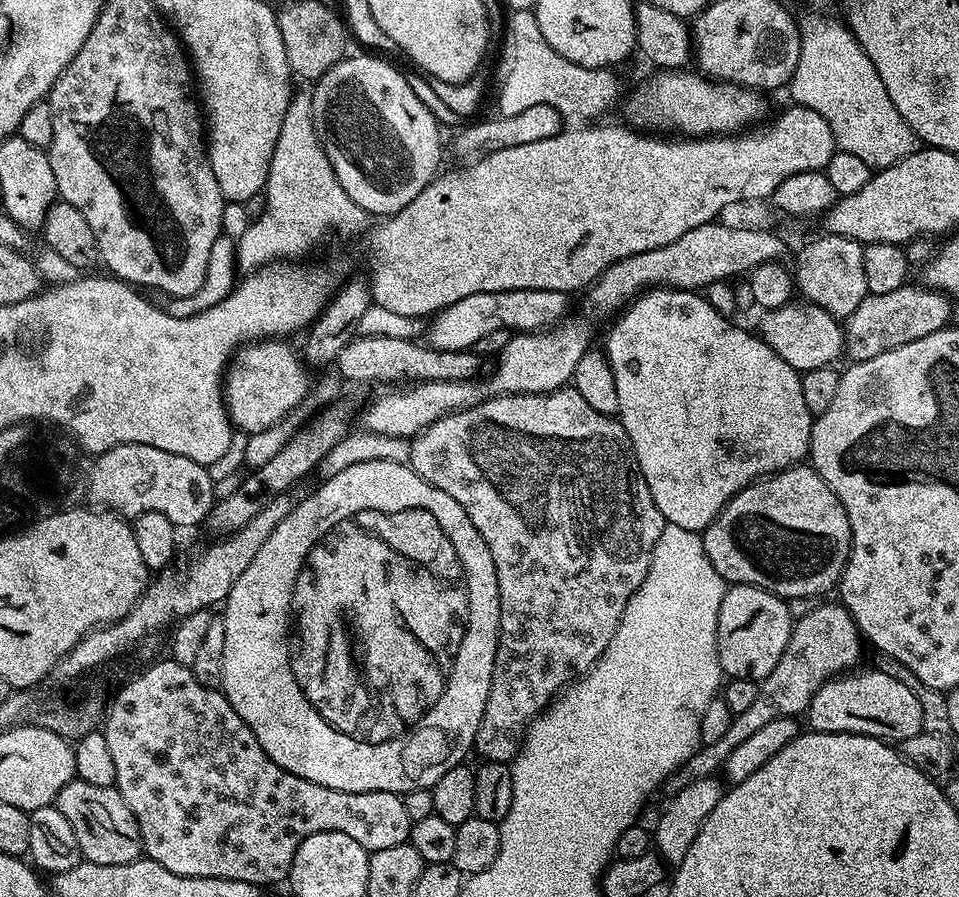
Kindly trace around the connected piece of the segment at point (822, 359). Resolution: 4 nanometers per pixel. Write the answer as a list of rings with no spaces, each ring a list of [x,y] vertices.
[[[789,302],[780,308],[774,308],[763,313],[758,327],[758,335],[765,340],[795,372],[806,373],[810,370],[827,368],[835,365],[836,359],[846,352],[844,343],[844,329],[841,321],[817,304],[807,302]]]

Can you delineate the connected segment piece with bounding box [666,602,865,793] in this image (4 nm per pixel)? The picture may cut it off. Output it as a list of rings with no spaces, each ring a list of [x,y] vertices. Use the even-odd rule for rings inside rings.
[[[820,604],[803,613],[792,625],[792,637],[788,640],[782,658],[778,658],[778,666],[770,670],[765,680],[759,681],[757,698],[754,704],[747,707],[742,713],[733,715],[730,730],[718,742],[703,745],[698,751],[681,766],[666,785],[669,793],[682,790],[690,782],[698,782],[707,776],[716,776],[718,769],[723,765],[730,753],[742,743],[745,738],[750,738],[766,722],[774,722],[774,718],[790,716],[793,718],[807,713],[812,695],[819,690],[828,680],[837,676],[851,673],[863,654],[865,645],[854,618],[845,610],[843,604]]]

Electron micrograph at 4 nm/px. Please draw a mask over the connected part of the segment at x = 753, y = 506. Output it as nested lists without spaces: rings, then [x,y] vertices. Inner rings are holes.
[[[811,466],[785,468],[783,472],[761,478],[755,484],[747,484],[716,515],[702,535],[706,558],[710,558],[714,570],[718,570],[725,582],[764,588],[788,600],[820,596],[831,588],[833,591],[840,583],[840,575],[844,573],[852,549],[852,531],[846,510],[834,490],[826,486],[824,479]]]

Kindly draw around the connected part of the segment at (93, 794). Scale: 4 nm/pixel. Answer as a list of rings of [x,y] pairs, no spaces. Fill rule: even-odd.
[[[74,779],[62,786],[54,807],[70,822],[70,830],[74,830],[74,838],[78,838],[80,855],[87,863],[118,866],[141,859],[138,822],[116,787],[90,786],[90,782]]]

